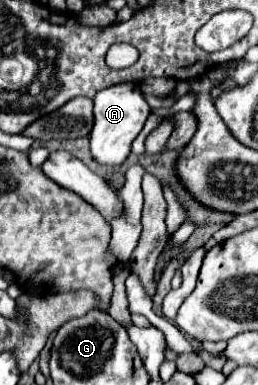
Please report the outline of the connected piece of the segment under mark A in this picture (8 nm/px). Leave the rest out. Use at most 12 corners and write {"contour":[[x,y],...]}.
{"contour":[[136,84],[94,98],[90,152],[120,166],[150,106]]}

